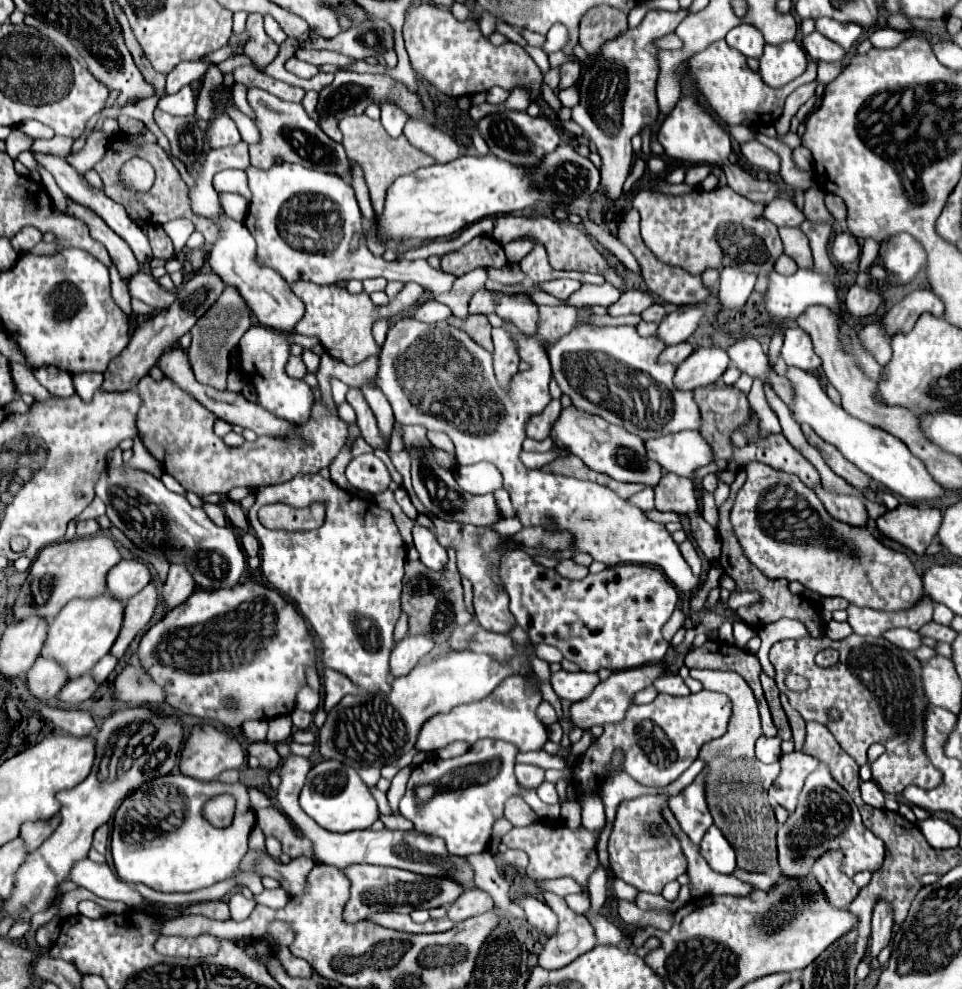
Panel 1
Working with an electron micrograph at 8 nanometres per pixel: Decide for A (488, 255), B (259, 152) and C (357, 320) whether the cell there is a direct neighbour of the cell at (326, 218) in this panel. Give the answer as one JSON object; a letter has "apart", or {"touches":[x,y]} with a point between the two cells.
{"A":{"touches":[448,273]},"B":{"touches":[316,169]},"C":{"touches":[316,283]}}

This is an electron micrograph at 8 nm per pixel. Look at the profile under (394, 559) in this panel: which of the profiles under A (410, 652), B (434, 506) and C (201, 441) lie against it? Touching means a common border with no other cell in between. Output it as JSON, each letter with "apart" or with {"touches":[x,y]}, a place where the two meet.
{"A":{"touches":[388,661]},"B":"apart","C":{"touches":[285,481]}}

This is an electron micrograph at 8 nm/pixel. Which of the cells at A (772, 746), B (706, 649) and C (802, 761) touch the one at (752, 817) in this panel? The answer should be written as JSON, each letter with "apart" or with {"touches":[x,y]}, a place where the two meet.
{"A":{"touches":[755,754]},"B":{"touches":[746,684]},"C":{"touches":[771,785]}}

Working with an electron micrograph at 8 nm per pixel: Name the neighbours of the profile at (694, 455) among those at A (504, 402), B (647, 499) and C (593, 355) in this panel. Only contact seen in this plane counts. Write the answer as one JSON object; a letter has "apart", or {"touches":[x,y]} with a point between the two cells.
{"A":"apart","B":"apart","C":{"touches":[672,433]}}

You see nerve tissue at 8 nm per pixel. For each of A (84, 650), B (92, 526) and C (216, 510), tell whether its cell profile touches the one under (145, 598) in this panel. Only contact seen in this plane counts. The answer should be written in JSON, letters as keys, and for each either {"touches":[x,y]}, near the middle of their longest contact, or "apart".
{"A":{"touches":[121,627]},"B":"apart","C":"apart"}

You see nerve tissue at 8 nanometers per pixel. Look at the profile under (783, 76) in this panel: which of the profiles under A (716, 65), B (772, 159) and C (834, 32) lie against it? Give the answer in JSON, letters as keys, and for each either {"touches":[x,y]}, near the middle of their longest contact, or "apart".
{"A":{"touches":[781,85]},"B":"apart","C":"apart"}

